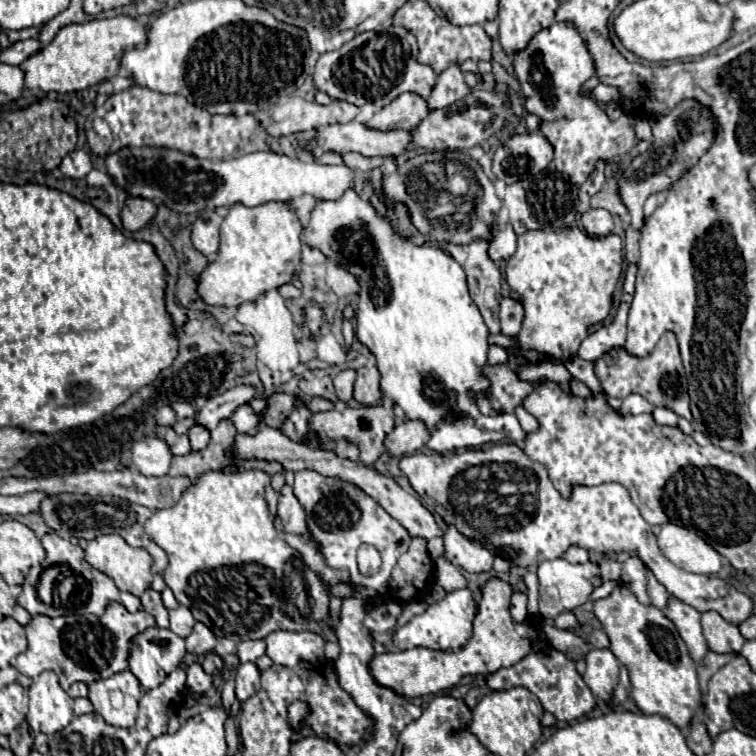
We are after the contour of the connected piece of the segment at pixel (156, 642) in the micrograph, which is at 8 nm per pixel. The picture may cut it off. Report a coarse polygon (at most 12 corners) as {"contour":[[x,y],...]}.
{"contour":[[168,628],[134,638],[130,672],[156,688],[182,664],[184,638]]}

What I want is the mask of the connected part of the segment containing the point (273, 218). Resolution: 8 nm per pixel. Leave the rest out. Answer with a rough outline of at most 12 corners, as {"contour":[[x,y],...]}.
{"contour":[[234,204],[196,292],[210,306],[288,284],[302,224]]}

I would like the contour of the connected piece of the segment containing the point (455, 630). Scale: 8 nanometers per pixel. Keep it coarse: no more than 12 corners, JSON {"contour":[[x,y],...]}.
{"contour":[[470,588],[448,592],[394,632],[398,650],[460,650],[472,636]]}

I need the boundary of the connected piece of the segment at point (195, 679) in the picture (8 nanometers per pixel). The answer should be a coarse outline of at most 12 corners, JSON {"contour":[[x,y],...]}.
{"contour":[[200,664],[186,670],[186,686],[190,692],[204,694],[212,688],[208,676]]}

